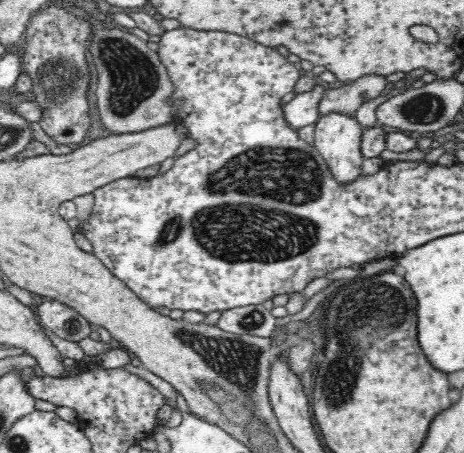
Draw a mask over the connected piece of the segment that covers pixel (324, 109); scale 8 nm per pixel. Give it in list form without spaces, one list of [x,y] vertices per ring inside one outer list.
[[[370,73],[359,76],[358,80],[345,83],[340,88],[329,89],[327,95],[319,103],[319,111],[321,115],[338,113],[347,117],[355,117],[357,109],[363,103],[369,103],[381,97],[387,83],[386,75]]]

